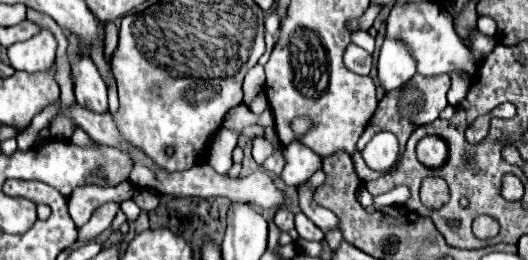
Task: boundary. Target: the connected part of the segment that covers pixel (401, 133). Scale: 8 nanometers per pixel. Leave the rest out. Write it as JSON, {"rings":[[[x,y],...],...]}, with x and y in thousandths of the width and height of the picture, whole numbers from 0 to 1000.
{"rings":[[[788,285],[777,315],[769,315],[761,338],[750,338],[742,354],[731,354],[727,377],[716,392],[716,415],[708,431],[708,446],[701,454],[701,477],[693,485],[686,531],[678,538],[678,585],[667,600],[670,615],[670,638],[674,638],[674,662],[678,677],[697,700],[697,692],[712,692],[720,681],[720,665],[705,654],[693,635],[693,623],[686,615],[686,592],[682,577],[689,577],[689,562],[705,538],[708,515],[723,508],[723,500],[742,500],[742,515],[750,515],[750,531],[756,538],[758,588],[767,581],[769,538],[777,531],[777,515],[799,485],[799,477],[811,477],[811,469],[822,469],[830,462],[833,431],[848,408],[848,385],[845,385],[845,354],[852,338],[852,300],[848,285],[837,285],[837,292],[799,292],[799,285]]]}

